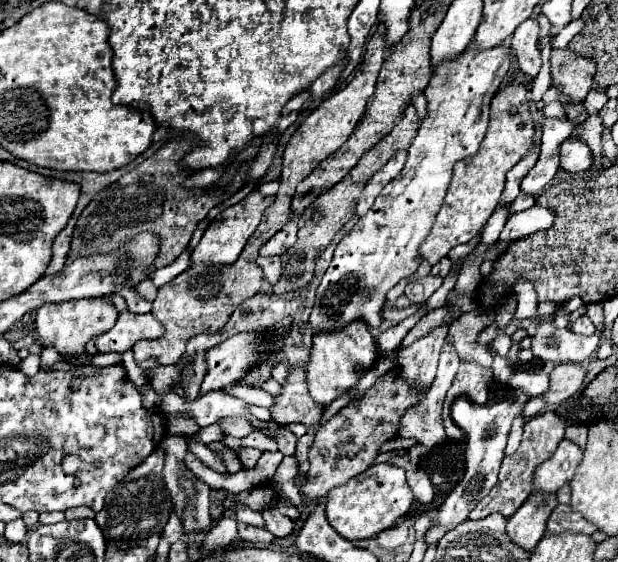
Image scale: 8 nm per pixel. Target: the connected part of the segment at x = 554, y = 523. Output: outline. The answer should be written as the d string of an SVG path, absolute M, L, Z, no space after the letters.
M559 504L549 520L547 520L547 532L555 532L555 534L563 534L563 532L583 532L583 534L593 534L597 528L589 526L589 522L585 518L581 518L581 514L573 512L567 504Z

